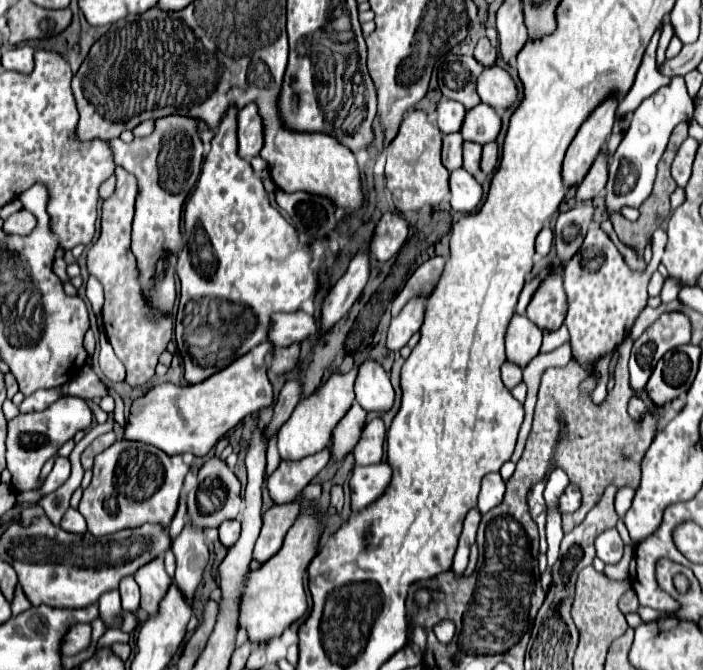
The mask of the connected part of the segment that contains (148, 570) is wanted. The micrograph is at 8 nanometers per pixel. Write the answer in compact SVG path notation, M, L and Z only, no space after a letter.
M157 557L145 563L145 567L139 567L139 571L133 577L141 589L141 607L149 615L157 613L159 601L171 585L171 577L165 573L165 567L163 567L163 557Z

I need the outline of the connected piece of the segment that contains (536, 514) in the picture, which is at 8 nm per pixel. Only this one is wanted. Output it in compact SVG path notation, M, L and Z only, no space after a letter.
M545 481L533 485L531 491L529 491L527 505L529 505L529 513L531 513L533 521L539 527L539 535L543 537L541 541L545 543L545 499L543 499L543 489L545 489Z

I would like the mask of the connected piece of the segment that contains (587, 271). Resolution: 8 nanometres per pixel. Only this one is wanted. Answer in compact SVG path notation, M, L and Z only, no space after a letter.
M591 223L579 253L569 261L569 267L565 267L563 273L569 305L564 325L570 334L572 355L581 365L595 367L601 355L615 351L623 337L629 333L635 319L645 309L649 298L649 277L661 263L665 243L667 233L657 229L653 235L653 259L647 263L645 271L633 271L627 267L623 255L607 237L607 233L597 223Z

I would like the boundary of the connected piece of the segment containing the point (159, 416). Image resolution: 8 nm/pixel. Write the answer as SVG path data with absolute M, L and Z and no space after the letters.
M263 341L261 345L253 347L253 351L249 351L241 359L235 359L229 367L221 369L211 379L195 385L153 385L143 397L133 401L129 421L123 427L123 439L153 445L167 455L181 455L187 451L197 457L207 455L211 447L243 417L257 413L259 409L273 403L273 387L267 379L265 367L265 355L271 349L271 343Z

